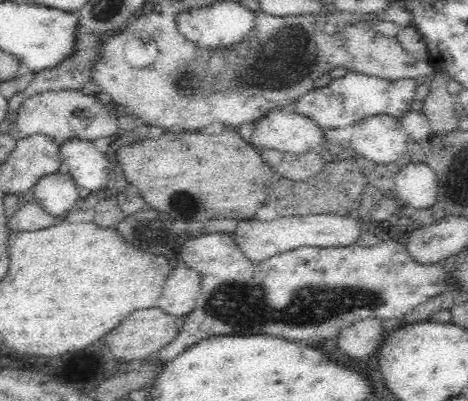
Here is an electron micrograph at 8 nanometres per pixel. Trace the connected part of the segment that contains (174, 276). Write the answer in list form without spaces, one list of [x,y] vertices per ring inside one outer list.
[[[179,263],[168,275],[162,291],[162,298],[157,300],[158,307],[172,316],[186,316],[194,310],[196,298],[201,293],[201,276],[184,263]]]

